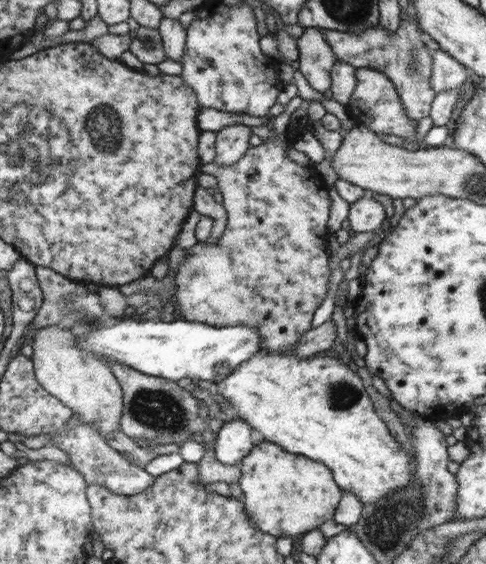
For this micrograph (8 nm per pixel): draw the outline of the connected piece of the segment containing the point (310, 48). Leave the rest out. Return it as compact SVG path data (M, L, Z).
M305 28L296 39L298 49L297 65L305 81L323 94L329 87L329 71L335 65L335 57L320 28Z

